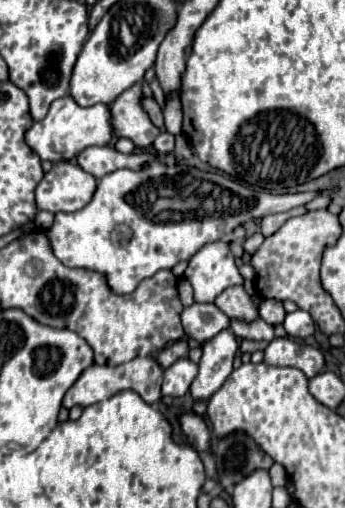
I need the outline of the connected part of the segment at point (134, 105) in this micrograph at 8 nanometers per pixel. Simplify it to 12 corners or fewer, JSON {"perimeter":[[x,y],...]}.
{"perimeter":[[141,82],[111,108],[117,138],[147,148],[159,136],[143,104]]}

